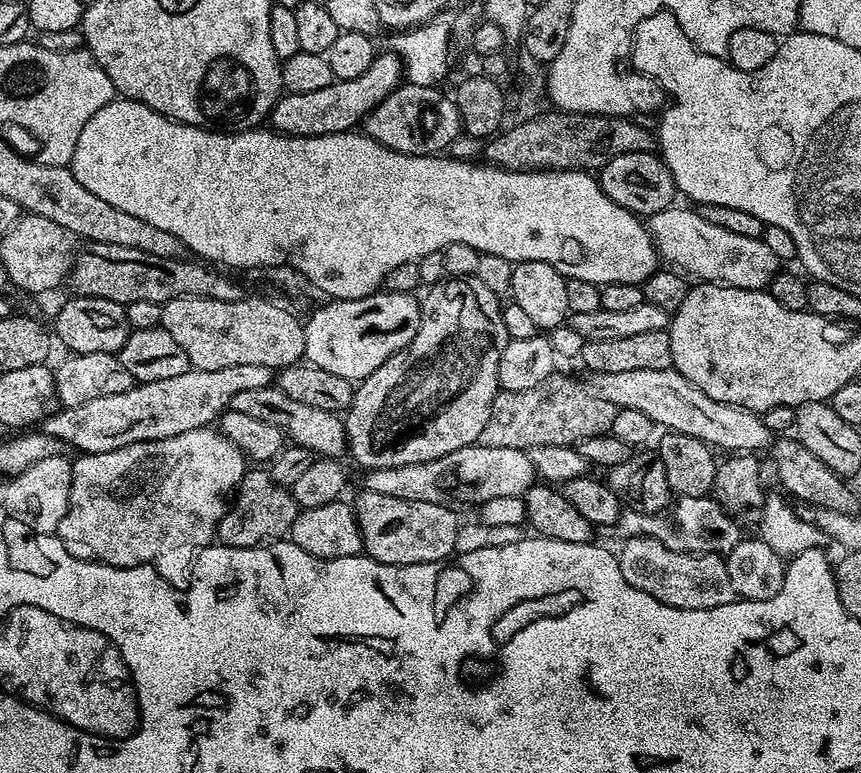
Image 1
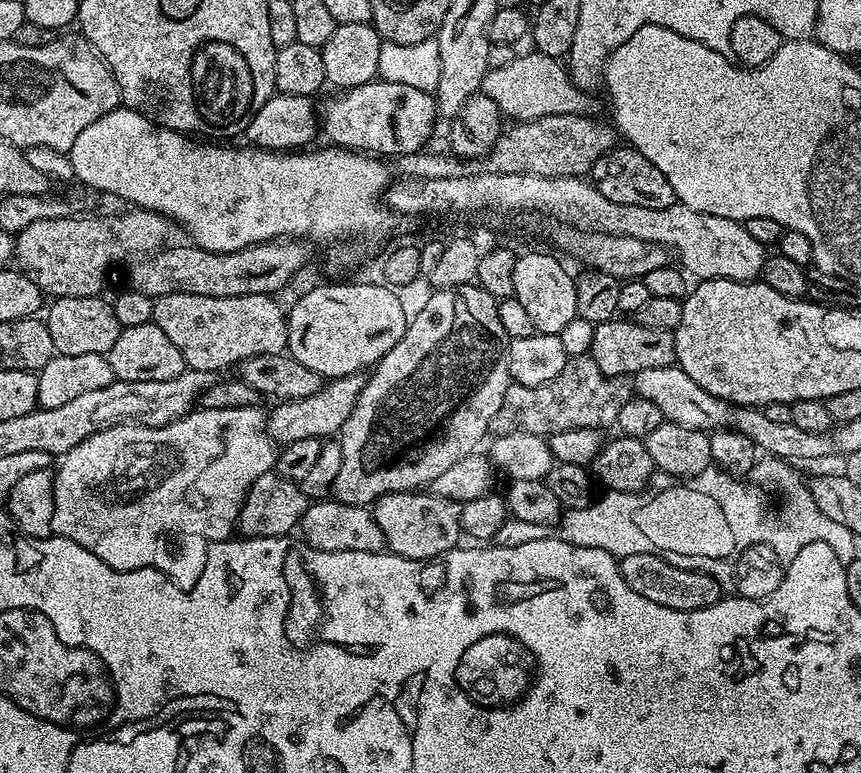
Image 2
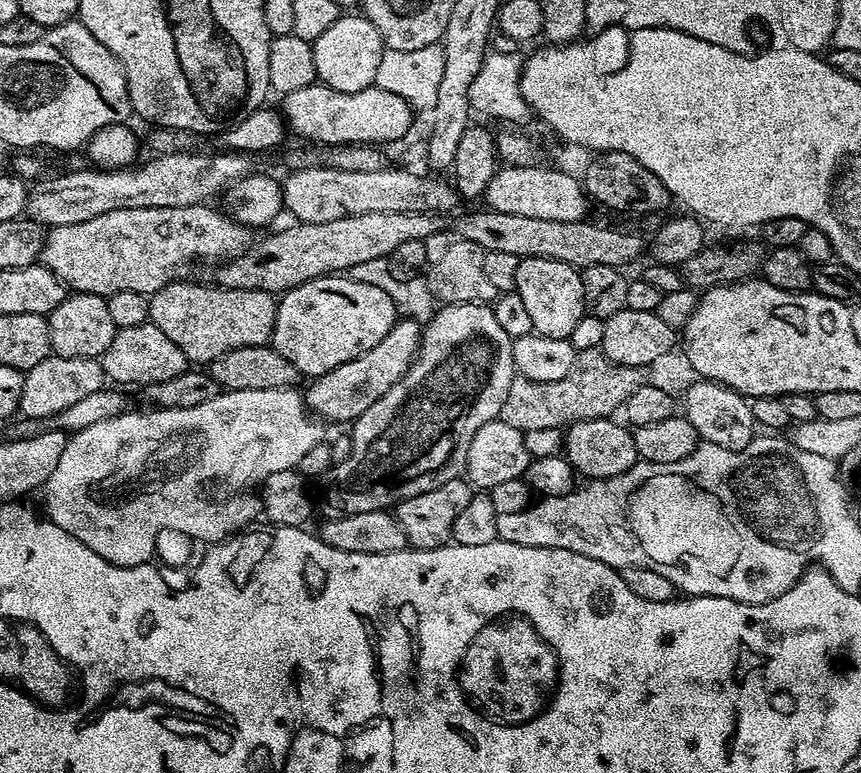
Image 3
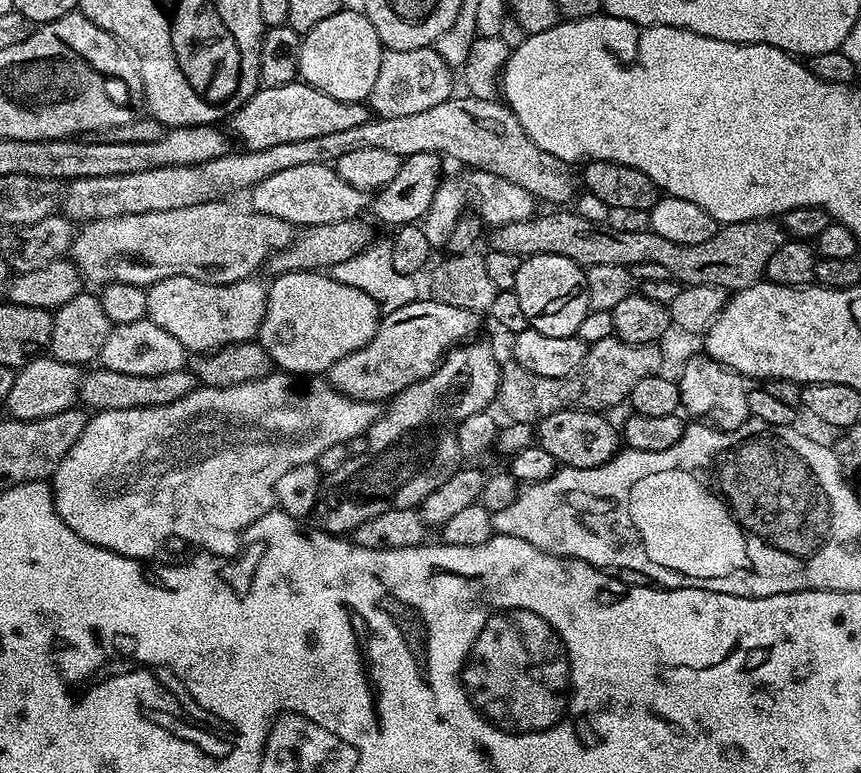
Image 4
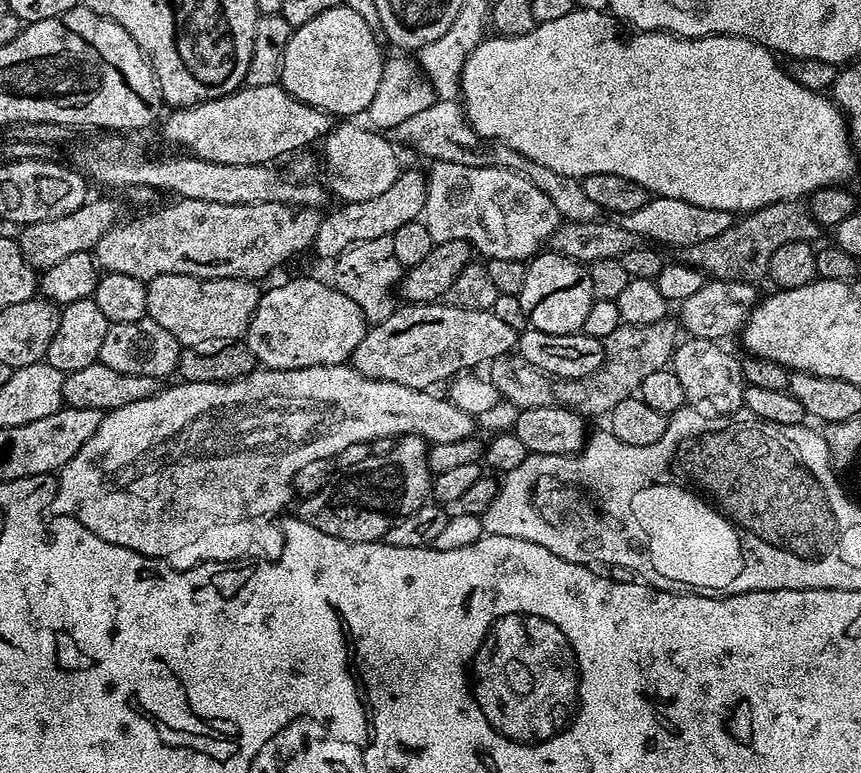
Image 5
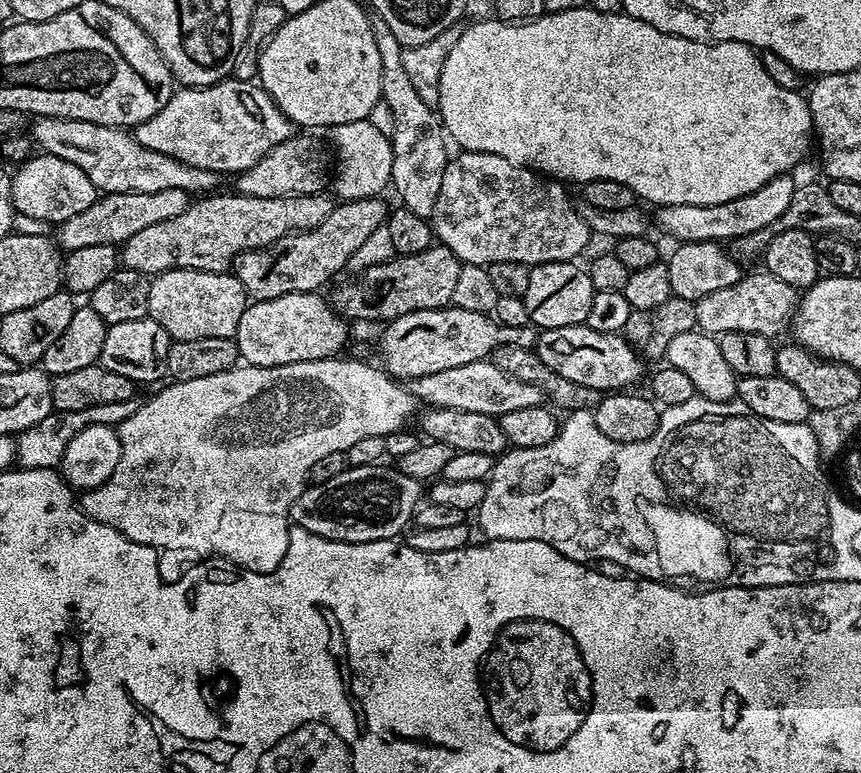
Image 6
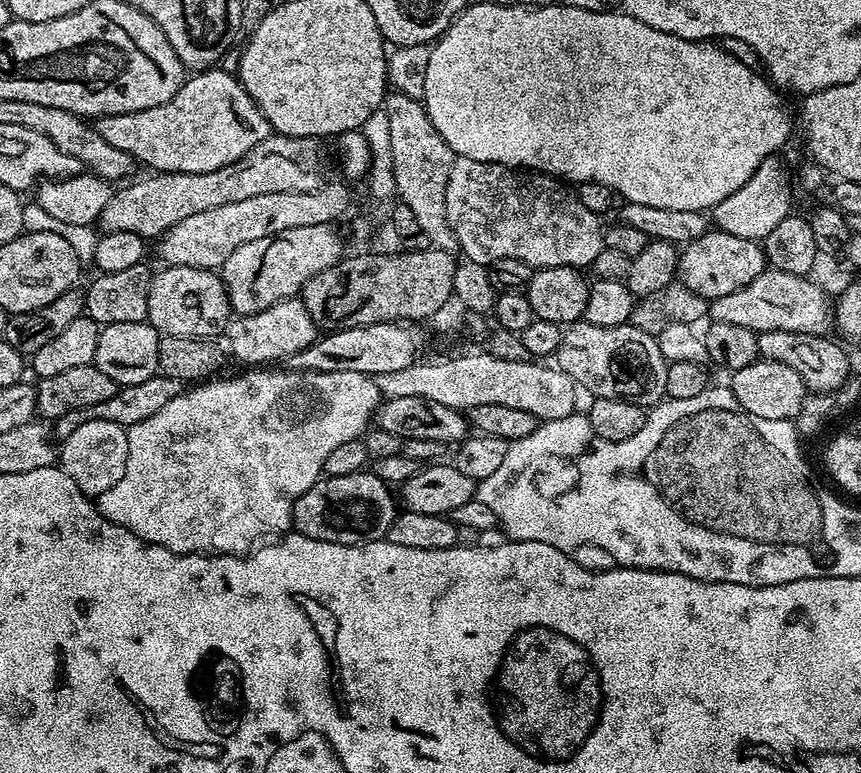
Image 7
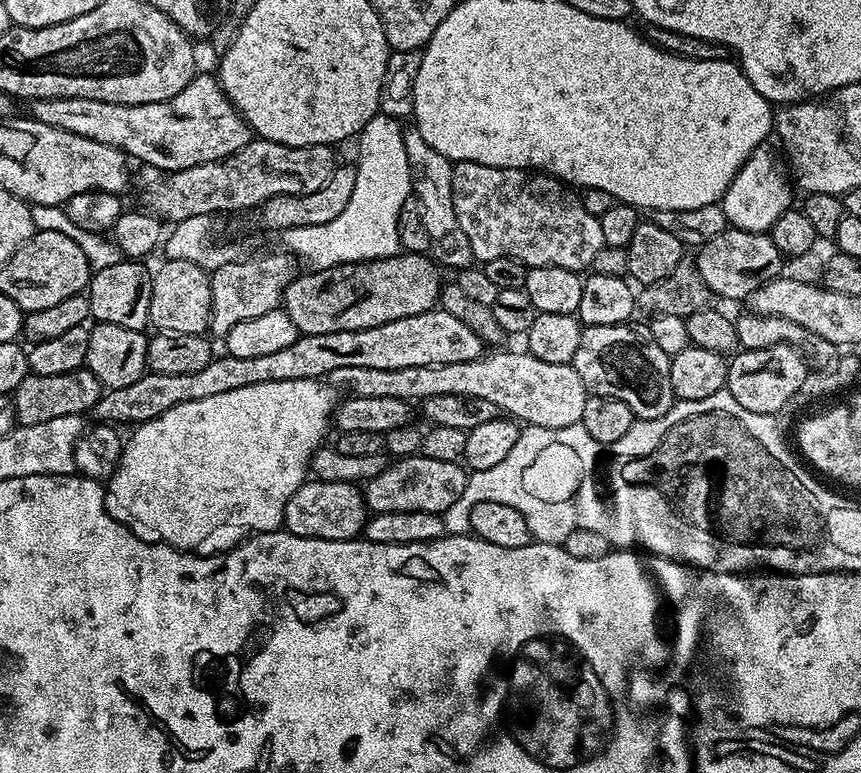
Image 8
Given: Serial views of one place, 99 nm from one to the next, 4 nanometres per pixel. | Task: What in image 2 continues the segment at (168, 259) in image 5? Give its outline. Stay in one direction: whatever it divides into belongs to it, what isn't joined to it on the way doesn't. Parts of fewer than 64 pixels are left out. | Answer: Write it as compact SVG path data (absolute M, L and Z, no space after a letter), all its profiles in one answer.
M143 210L129 212L132 212L129 216L100 216L97 220L79 220L76 214L42 218L42 222L34 222L26 230L15 233L15 263L19 271L40 287L45 297L100 296L108 271L119 260L159 252L169 243L169 217Z

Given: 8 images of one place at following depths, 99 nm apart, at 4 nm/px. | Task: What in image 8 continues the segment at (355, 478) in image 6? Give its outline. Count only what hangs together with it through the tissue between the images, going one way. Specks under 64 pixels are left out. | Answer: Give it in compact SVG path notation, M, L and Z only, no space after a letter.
M308 478L301 488L294 490L290 502L286 502L283 527L302 538L354 540L363 533L369 515L363 491L357 485Z

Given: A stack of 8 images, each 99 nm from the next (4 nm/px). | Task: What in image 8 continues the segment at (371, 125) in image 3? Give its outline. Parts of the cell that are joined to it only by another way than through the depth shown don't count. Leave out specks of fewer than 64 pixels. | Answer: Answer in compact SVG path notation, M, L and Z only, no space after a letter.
M215 75L193 76L191 82L174 98L149 104L115 104L114 102L98 102L98 98L38 98L27 101L27 115L46 126L58 127L60 130L78 134L91 142L105 143L116 147L133 161L140 160L141 165L149 164L161 173L186 170L190 166L198 166L202 162L214 162L242 150L254 133L248 123L240 117L240 111L228 101L228 95L220 89L220 81Z

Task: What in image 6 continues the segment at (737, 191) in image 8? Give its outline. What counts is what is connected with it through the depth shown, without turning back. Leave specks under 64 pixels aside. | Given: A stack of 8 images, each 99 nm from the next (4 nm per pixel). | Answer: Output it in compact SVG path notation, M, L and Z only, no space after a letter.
M791 175L776 176L770 182L766 182L766 186L762 186L758 190L754 190L754 194L746 194L742 198L734 198L730 202L722 202L714 206L670 206L669 204L661 204L655 209L654 224L661 228L668 236L673 236L673 241L689 244L690 242L731 242L742 238L742 234L754 234L763 228L771 228L775 220L780 220L782 214L786 214L786 206L790 206L790 202L794 198L794 190L797 181L791 180Z

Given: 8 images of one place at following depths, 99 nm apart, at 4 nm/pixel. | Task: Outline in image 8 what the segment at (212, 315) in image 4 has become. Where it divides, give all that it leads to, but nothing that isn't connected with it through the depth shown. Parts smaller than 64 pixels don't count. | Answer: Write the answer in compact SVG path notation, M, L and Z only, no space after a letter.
M165 259L160 269L152 272L150 324L161 332L178 334L207 333L212 323L212 278L202 266L185 260Z

